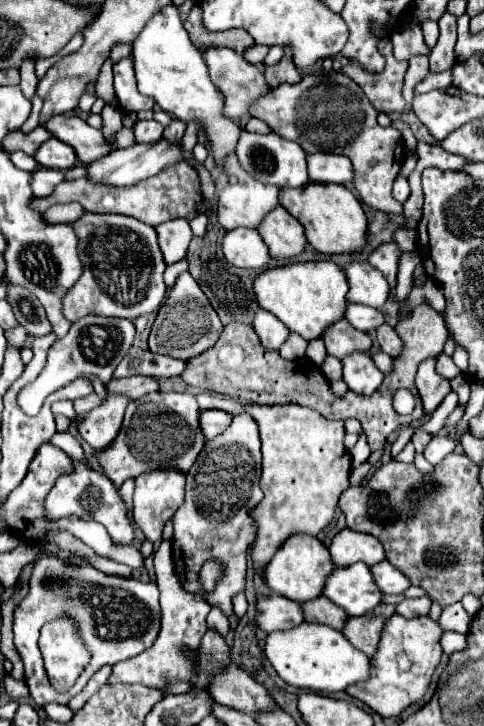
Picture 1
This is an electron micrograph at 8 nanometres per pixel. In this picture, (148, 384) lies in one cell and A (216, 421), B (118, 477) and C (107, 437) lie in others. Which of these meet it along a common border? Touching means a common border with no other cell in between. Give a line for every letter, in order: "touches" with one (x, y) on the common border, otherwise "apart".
A: apart
B: touches (144, 394)
C: touches (121, 393)

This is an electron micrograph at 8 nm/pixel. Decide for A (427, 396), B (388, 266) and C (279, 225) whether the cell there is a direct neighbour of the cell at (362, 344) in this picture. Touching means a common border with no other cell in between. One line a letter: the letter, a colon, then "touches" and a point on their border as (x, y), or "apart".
A: apart
B: apart
C: apart

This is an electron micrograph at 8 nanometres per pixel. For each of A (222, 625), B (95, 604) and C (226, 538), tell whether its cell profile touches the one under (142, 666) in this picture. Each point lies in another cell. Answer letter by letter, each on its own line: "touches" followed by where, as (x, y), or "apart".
A: touches (206, 619)
B: touches (156, 636)
C: touches (176, 573)

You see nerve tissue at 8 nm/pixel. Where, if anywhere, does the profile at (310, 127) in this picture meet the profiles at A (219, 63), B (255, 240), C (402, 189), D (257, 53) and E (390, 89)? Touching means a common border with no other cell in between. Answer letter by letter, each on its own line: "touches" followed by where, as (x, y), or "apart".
A: touches (257, 99)
B: apart
C: touches (392, 191)
D: apart
E: touches (361, 88)

